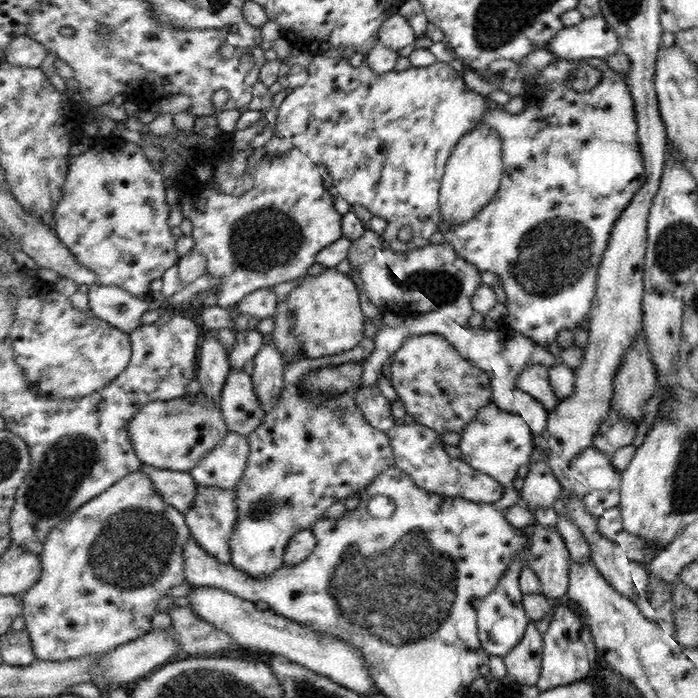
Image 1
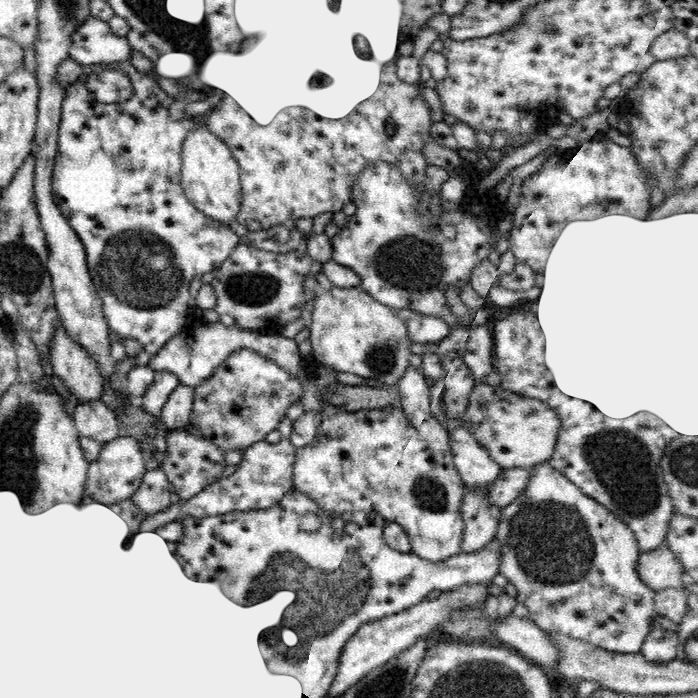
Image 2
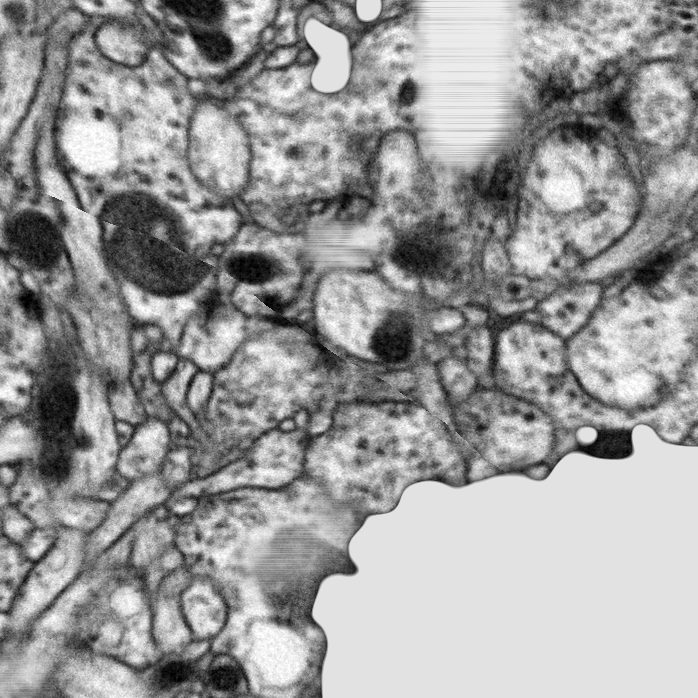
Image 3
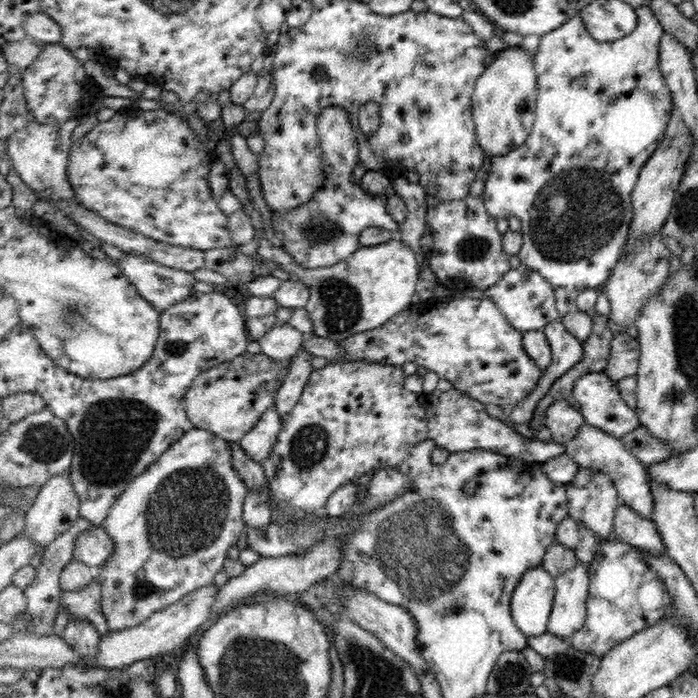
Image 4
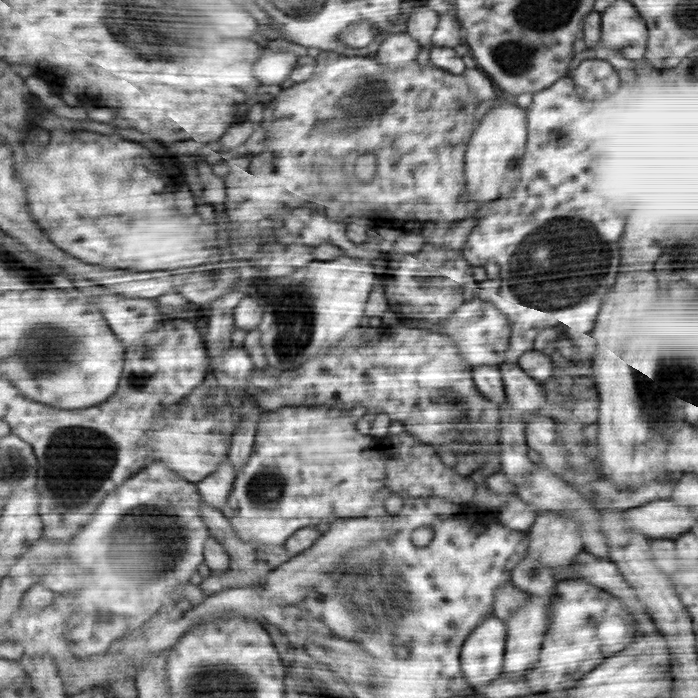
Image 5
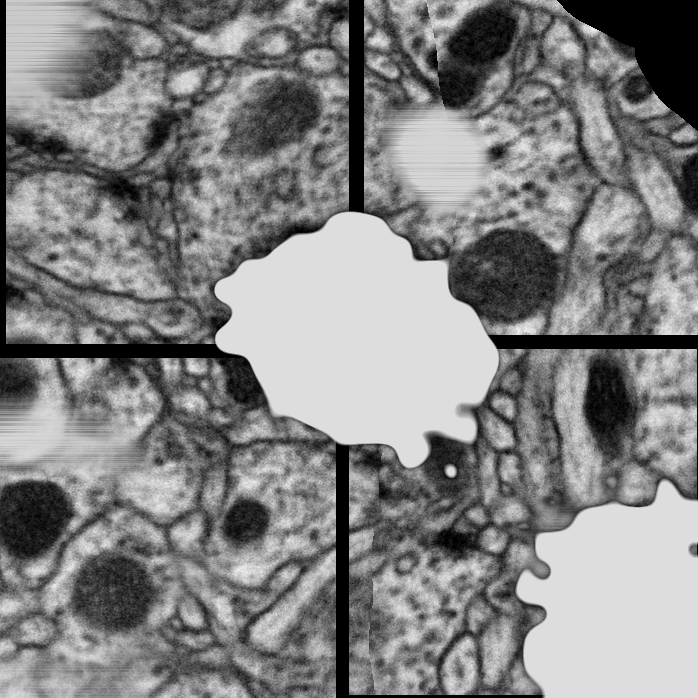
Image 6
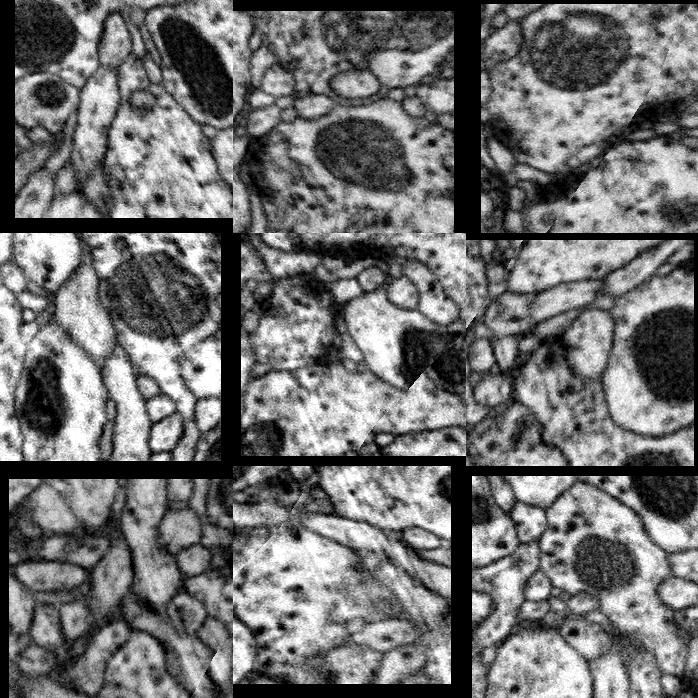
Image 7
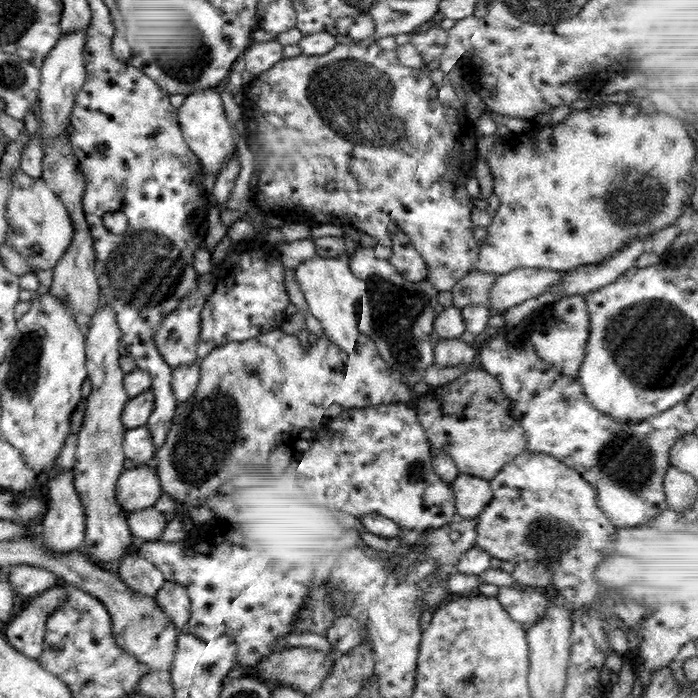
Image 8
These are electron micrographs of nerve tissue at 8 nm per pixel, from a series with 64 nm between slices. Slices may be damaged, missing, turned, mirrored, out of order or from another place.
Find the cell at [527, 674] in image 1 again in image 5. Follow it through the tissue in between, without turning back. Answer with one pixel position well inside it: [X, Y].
[526, 629]

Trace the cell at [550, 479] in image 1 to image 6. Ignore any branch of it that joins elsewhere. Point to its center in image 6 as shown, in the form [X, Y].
[490, 482]

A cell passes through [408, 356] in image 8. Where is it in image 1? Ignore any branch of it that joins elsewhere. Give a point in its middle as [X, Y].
[327, 314]

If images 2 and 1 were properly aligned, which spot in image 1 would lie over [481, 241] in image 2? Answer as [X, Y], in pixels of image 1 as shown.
[201, 222]

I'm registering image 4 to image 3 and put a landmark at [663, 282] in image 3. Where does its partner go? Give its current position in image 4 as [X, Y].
[47, 247]

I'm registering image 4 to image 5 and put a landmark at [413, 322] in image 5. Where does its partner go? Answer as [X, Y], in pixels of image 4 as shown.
[464, 291]

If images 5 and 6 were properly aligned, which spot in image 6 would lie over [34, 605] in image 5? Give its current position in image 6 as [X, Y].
[0, 659]

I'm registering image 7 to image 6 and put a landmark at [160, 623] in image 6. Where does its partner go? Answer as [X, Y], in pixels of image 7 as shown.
[568, 592]

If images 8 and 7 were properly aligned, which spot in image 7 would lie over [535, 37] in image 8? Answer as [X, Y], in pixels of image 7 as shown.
[567, 102]

